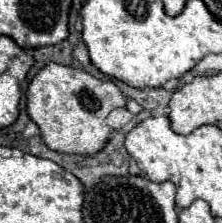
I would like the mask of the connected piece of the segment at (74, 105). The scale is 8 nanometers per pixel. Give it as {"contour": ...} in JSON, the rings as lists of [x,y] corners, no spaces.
{"contour":[[[55,62],[47,64],[43,70],[37,72],[37,76],[29,82],[25,96],[27,96],[27,114],[39,126],[43,142],[51,150],[65,152],[65,154],[89,154],[89,156],[97,154],[107,144],[107,140],[113,132],[105,124],[105,118],[109,116],[111,110],[125,106],[125,96],[113,82],[99,80],[99,78],[91,76],[89,72],[85,72],[83,68],[71,68],[71,66],[63,66],[63,64],[55,64]]]}

